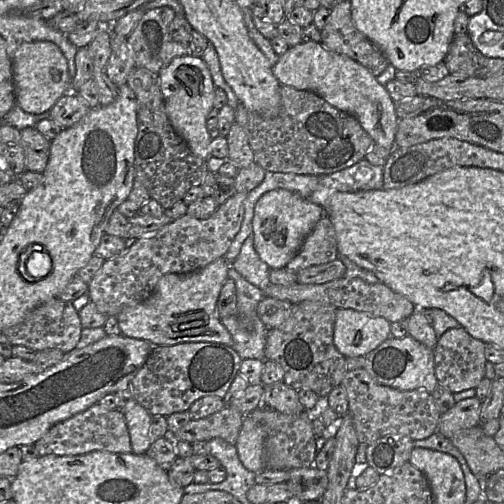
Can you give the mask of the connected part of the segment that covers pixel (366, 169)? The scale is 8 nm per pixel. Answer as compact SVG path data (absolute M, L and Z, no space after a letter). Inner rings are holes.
M364 158L351 167L318 176L318 183L309 201L328 211L330 198L336 192L358 192L383 188L383 166L371 164Z

